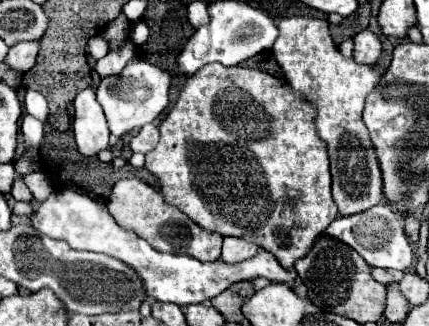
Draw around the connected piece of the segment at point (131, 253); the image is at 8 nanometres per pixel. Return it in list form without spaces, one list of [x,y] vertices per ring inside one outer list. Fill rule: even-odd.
[[[70,189],[54,191],[47,201],[43,201],[39,209],[31,215],[31,221],[37,231],[53,239],[63,239],[73,249],[97,251],[97,253],[105,253],[105,255],[121,259],[123,263],[131,265],[139,273],[149,297],[159,299],[159,301],[169,301],[175,305],[203,303],[223,293],[231,283],[251,281],[255,277],[265,277],[269,281],[283,281],[289,285],[293,285],[293,281],[297,279],[295,271],[285,271],[283,267],[279,267],[279,261],[263,249],[255,257],[241,261],[241,263],[233,263],[233,265],[223,263],[221,259],[213,263],[201,263],[189,255],[159,253],[149,243],[139,239],[133,231],[121,229],[113,221],[113,217],[107,213],[105,205],[99,205],[99,202],[91,197]]]

